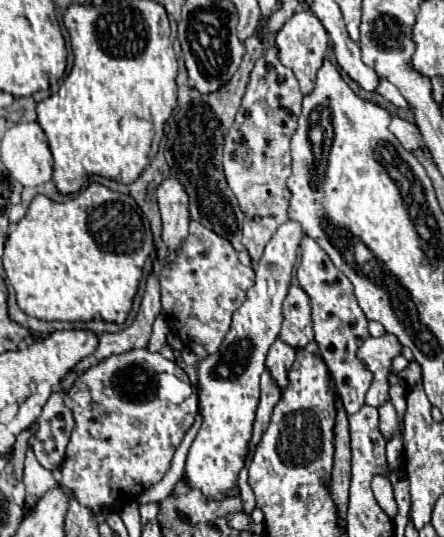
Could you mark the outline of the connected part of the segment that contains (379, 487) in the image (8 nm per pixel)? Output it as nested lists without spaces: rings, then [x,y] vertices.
[[[377,474],[373,478],[373,482],[371,482],[371,488],[373,488],[373,494],[375,494],[379,506],[385,510],[385,514],[389,518],[395,518],[395,514],[397,514],[397,502],[393,498],[393,484],[391,484],[389,476]]]

